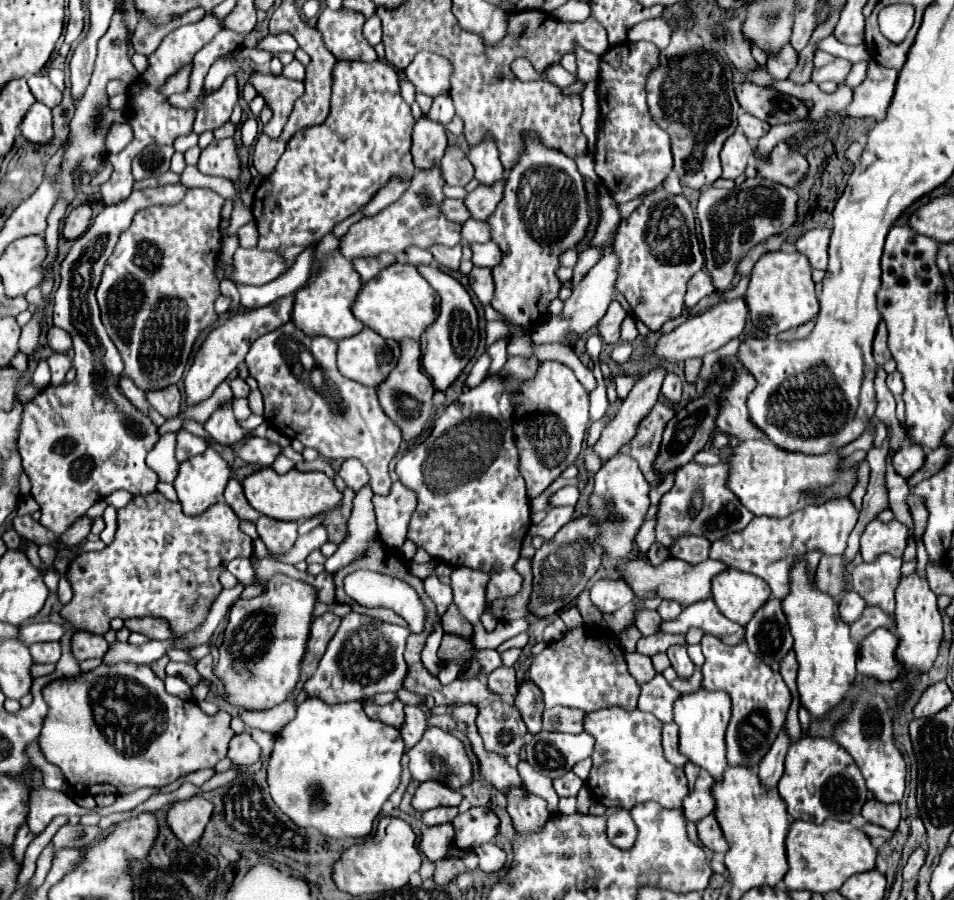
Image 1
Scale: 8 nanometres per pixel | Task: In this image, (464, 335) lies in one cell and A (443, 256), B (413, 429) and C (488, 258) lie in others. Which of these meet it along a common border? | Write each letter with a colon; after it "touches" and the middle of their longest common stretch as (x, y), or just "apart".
A: touches (440, 267)
B: touches (424, 369)
C: apart

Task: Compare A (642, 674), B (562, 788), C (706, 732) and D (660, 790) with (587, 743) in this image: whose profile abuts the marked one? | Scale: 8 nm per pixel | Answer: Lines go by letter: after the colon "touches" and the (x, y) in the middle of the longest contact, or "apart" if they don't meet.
A: apart
B: touches (562, 775)
C: apart
D: touches (594, 740)

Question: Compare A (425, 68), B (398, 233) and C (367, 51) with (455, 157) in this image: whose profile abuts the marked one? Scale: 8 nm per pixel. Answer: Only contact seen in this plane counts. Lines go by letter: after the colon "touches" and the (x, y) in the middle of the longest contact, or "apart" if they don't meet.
A: apart
B: touches (442, 174)
C: apart

